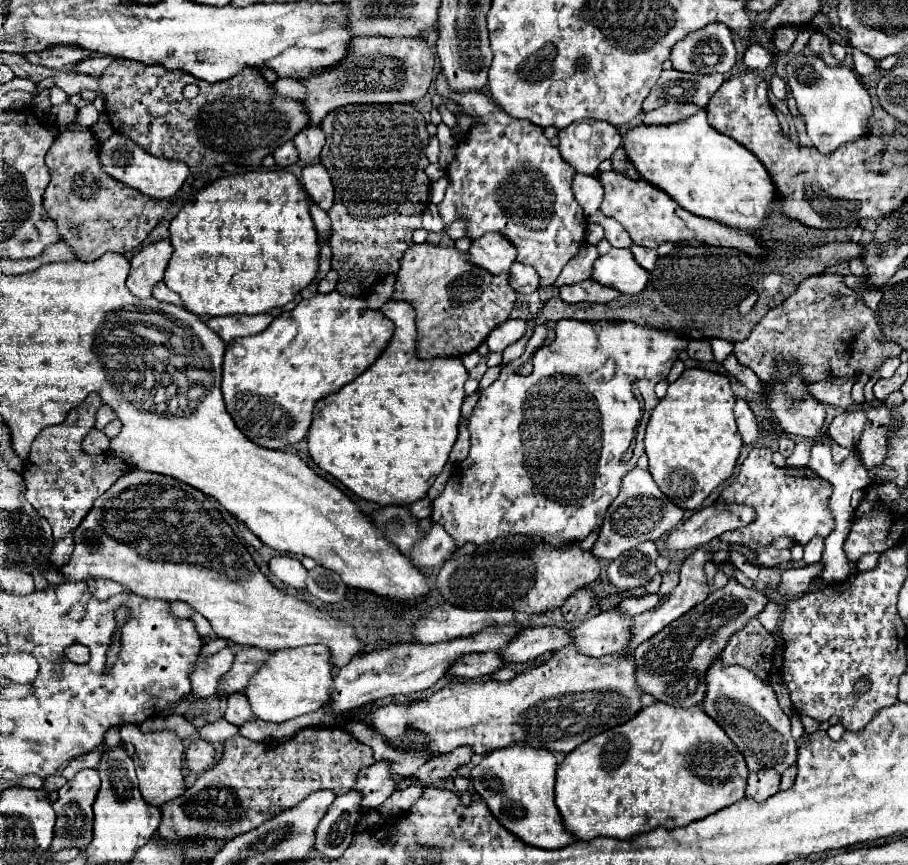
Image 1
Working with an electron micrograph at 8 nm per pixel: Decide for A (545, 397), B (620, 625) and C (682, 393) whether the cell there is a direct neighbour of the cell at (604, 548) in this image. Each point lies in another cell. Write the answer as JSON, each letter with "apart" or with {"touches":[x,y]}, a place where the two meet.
{"A":{"touches":[616,494]},"B":"apart","C":{"touches":[664,493]}}

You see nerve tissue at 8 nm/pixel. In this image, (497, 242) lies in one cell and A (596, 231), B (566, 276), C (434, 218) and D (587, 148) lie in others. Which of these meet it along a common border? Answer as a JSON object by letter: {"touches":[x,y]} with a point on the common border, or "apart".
{"A":"apart","B":"apart","C":"apart","D":"apart"}

